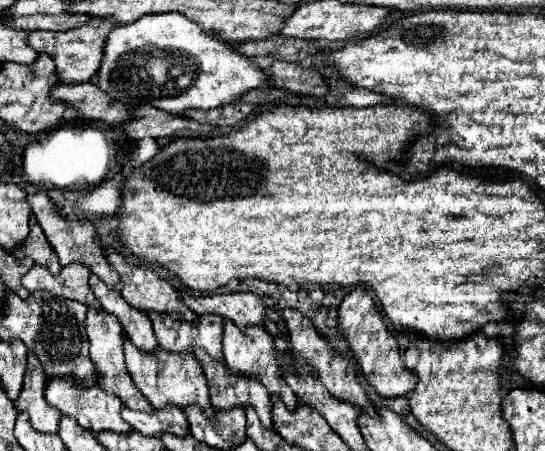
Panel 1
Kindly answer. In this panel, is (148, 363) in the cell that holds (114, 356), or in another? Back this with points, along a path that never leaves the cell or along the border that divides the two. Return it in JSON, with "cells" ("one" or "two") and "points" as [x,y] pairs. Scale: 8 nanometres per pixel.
{"cells":"two","points":[[126,336],[124,354],[128,372],[131,374],[137,389],[148,398],[150,404],[155,409]]}

